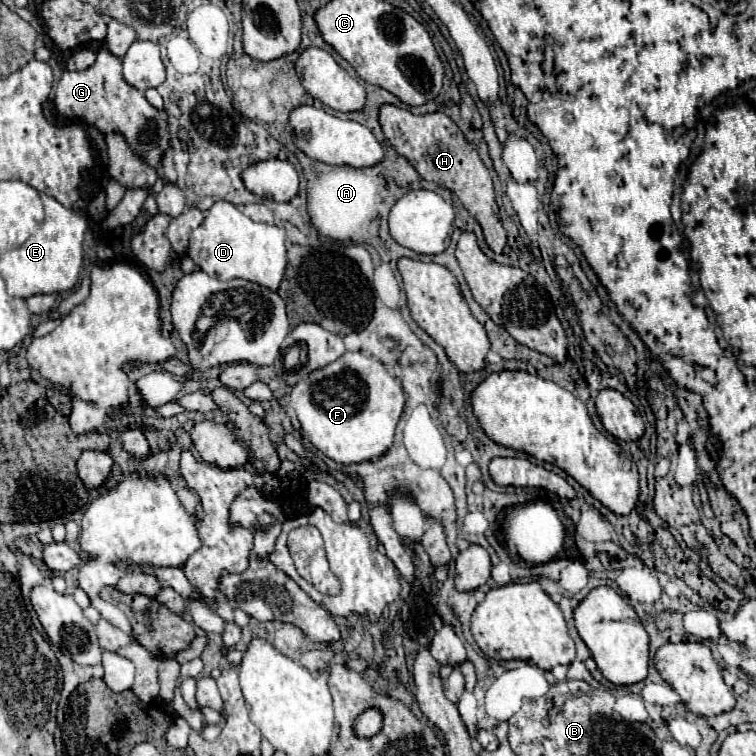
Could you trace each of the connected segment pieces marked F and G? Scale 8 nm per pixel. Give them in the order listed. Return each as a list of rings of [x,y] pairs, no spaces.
[[[345,352],[339,360],[311,372],[305,380],[301,380],[293,388],[289,404],[299,418],[303,438],[307,438],[327,458],[339,464],[353,464],[379,458],[391,448],[395,426],[401,418],[405,404],[405,392],[401,382],[395,376],[391,376],[379,360],[363,352]]]
[[[99,50],[95,64],[87,70],[63,72],[55,92],[55,106],[57,112],[65,118],[91,124],[103,134],[121,134],[127,140],[129,148],[135,152],[135,156],[139,156],[153,168],[159,168],[165,152],[169,150],[167,118],[163,118],[163,112],[147,102],[141,90],[129,86],[123,80],[121,60],[115,58],[109,50]]]

